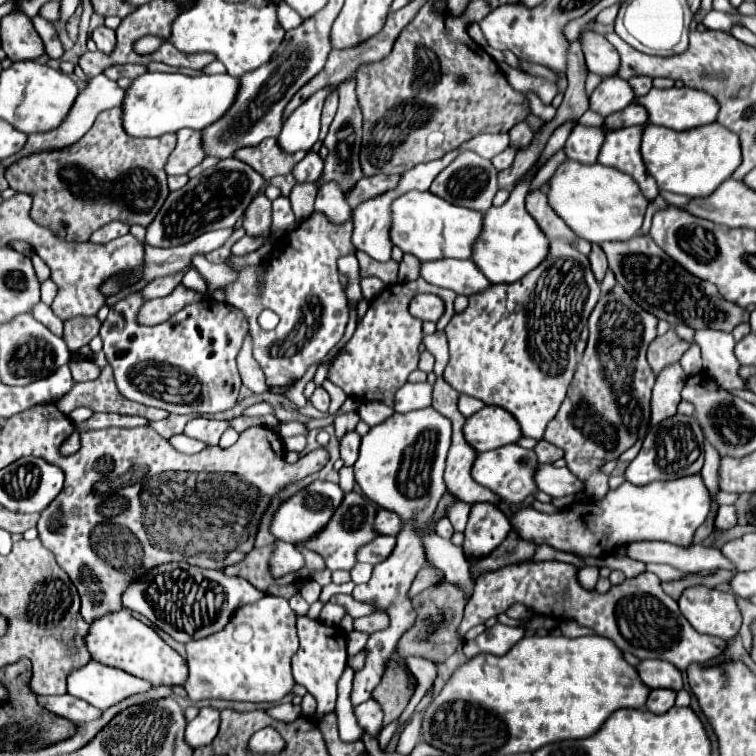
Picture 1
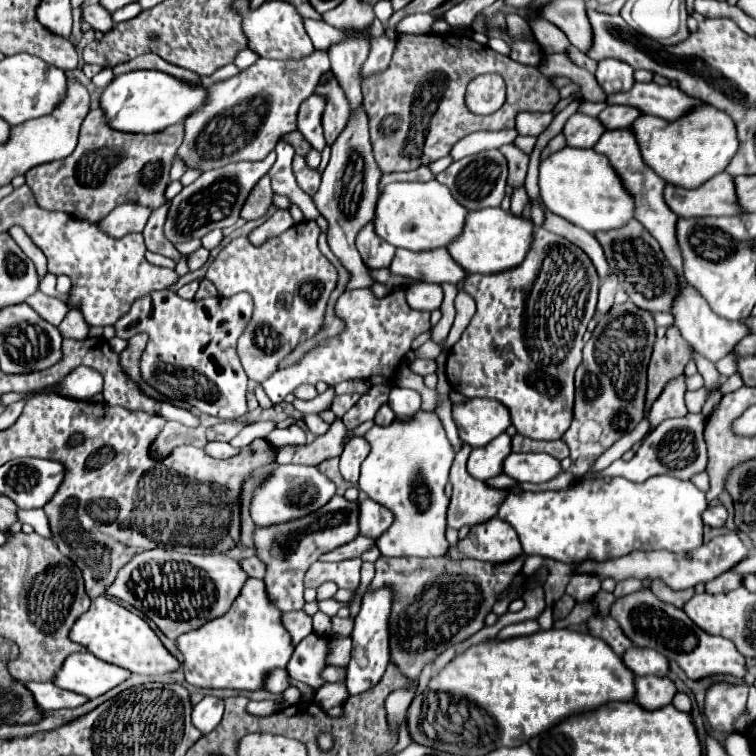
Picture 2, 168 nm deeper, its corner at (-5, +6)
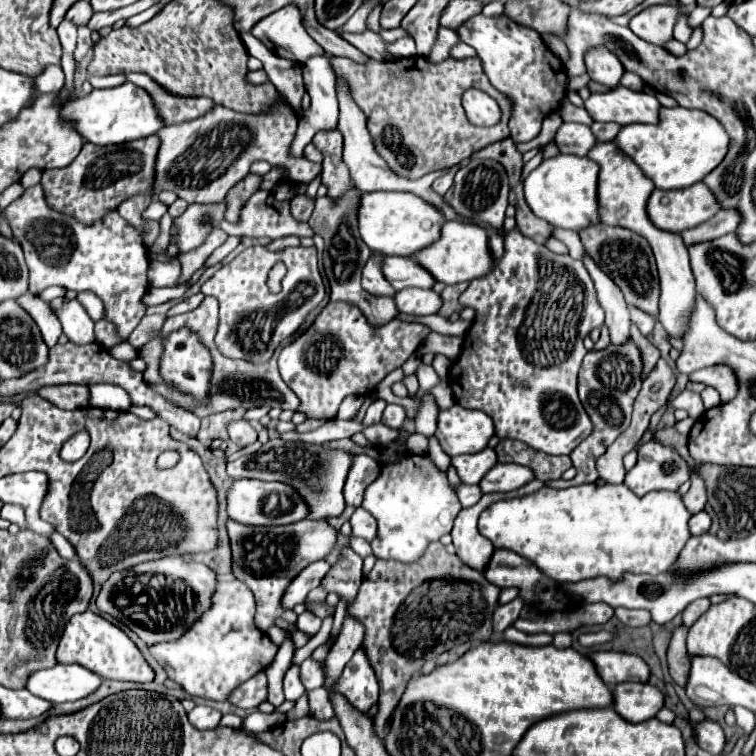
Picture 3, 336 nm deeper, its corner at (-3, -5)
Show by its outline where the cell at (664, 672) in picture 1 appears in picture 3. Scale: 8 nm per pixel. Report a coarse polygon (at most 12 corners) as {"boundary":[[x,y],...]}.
{"boundary":[[631,653],[589,655],[613,689],[625,681],[649,681],[649,665]]}

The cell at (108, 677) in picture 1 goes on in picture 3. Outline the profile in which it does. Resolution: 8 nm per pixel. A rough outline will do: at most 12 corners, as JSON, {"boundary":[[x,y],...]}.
{"boundary":[[73,663],[37,671],[27,689],[51,703],[79,701],[103,679]]}

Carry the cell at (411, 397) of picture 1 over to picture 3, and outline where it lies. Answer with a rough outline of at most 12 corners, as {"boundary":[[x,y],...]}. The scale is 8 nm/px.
{"boundary":[[387,405],[381,423],[399,429],[407,419],[405,407]]}

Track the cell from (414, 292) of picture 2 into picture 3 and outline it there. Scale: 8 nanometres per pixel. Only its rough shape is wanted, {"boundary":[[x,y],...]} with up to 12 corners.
{"boundary":[[403,289],[397,309],[407,315],[431,315],[443,305],[433,289]]}

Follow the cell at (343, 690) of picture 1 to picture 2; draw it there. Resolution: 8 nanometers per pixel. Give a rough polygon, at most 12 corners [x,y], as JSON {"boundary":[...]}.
{"boundary":[[328,666],[321,672],[327,682],[344,682],[347,667]]}

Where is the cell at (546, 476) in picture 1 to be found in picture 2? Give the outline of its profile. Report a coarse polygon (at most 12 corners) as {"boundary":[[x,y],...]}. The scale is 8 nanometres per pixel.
{"boundary":[[515,454],[503,474],[517,482],[547,482],[561,472],[549,454]]}

